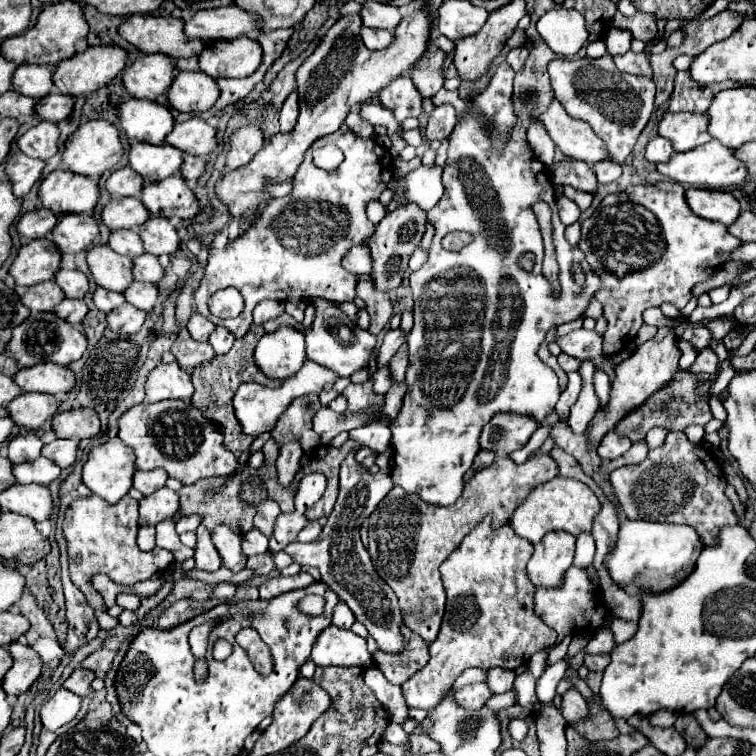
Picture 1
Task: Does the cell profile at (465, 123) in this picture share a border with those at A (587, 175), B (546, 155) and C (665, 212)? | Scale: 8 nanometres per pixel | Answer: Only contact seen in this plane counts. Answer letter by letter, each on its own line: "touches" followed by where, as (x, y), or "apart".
A: touches (550, 177)
B: touches (532, 149)
C: touches (591, 269)

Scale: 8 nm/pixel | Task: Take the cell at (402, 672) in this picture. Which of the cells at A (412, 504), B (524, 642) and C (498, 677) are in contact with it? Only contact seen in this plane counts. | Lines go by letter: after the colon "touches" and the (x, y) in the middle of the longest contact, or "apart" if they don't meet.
A: touches (416, 633)
B: touches (421, 667)
C: apart

